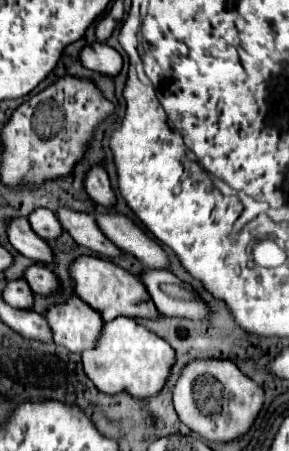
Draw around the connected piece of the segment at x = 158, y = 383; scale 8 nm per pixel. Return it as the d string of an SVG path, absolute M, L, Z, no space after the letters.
M120 316L102 326L94 348L82 352L82 364L86 376L100 392L116 394L124 390L134 398L148 398L162 390L174 364L174 350L142 324L136 324L128 316Z

